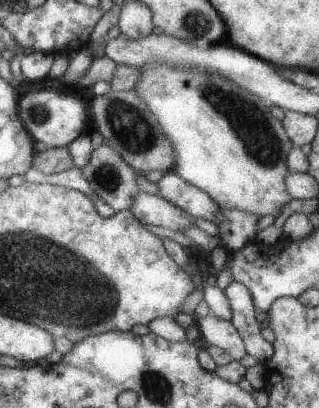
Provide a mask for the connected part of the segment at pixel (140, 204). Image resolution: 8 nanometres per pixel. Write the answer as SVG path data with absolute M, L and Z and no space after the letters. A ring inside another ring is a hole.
M140 191L129 210L140 222L183 232L194 225L191 215L158 195Z

